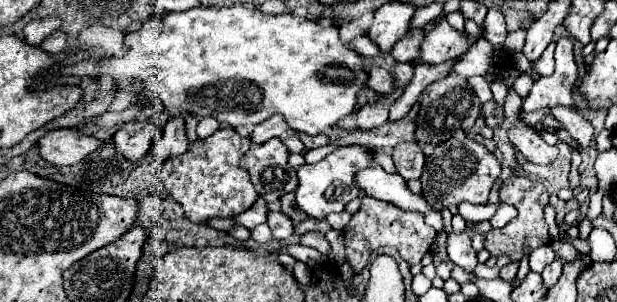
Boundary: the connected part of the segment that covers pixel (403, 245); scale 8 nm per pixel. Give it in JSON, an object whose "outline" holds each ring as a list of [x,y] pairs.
{"outline":[[[363,196],[361,200],[363,200],[361,210],[353,214],[351,222],[343,230],[345,254],[347,254],[347,262],[353,268],[353,272],[359,274],[367,266],[369,254],[373,252],[373,248],[383,248],[383,246],[395,246],[407,264],[419,264],[421,258],[431,250],[431,244],[437,234],[431,226],[425,224],[423,214],[399,210],[393,204],[375,200],[371,196]]]}

